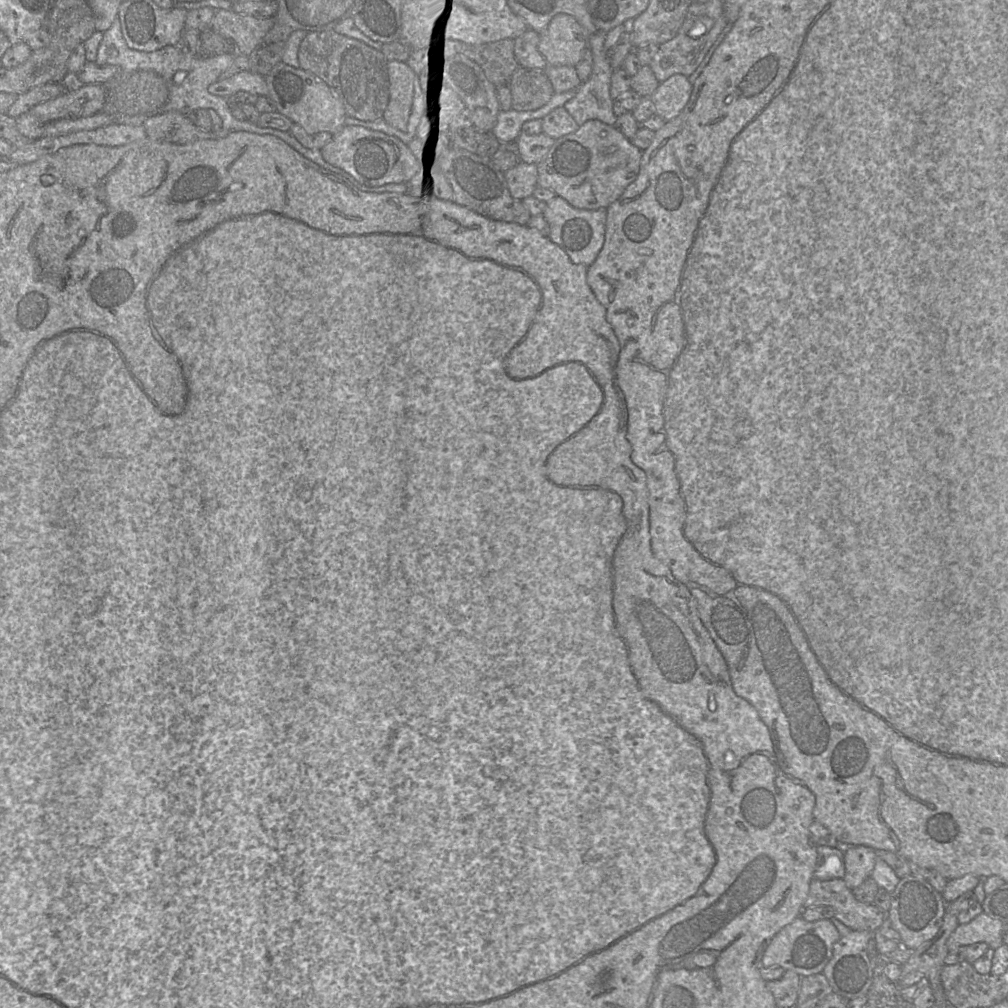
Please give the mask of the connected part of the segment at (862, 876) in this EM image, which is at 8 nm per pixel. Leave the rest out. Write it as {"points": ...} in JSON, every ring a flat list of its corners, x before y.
{"points":[[864,845,849,847,844,852,845,876,844,881,850,889,862,884,870,877,877,855,874,849]]}

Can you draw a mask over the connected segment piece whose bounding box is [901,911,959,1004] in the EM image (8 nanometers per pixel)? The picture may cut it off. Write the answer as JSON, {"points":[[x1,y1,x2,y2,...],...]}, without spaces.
{"points":[[947,911,937,935,912,951,907,962,903,964,901,978,913,971,923,972,926,976,925,984,932,988,937,1004,943,1003,943,997,945,997,941,972,945,965,945,958,949,953,947,940,958,925,957,916]]}

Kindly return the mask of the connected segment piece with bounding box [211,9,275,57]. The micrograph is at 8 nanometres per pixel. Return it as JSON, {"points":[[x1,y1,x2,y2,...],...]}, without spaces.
{"points":[[220,9,215,13,211,29,233,39,238,46,238,54,250,57,264,44,264,38,274,23,274,18,257,18,237,13,233,9]]}

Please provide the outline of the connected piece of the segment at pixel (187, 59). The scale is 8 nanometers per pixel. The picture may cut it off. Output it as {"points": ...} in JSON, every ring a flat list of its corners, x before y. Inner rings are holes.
{"points":[[116,17,111,27,103,33,95,61,98,65,112,64,119,67,119,72,103,84,105,102,101,111,109,115,113,123,139,126,143,125,144,121,150,117,172,110,187,115,200,108,213,109,223,121,221,130,229,132,243,130,274,135,284,140,304,157,314,160,320,165,329,166,330,164,323,159,320,150,304,147,290,132,261,127,248,120,236,119,231,112,227,98,209,92,209,86,219,81,220,75,230,68,235,57,233,54,222,54,201,58,185,54,179,46,166,46,152,52,131,49,123,37,120,18],[110,47,118,50,116,57,111,57,108,54]]}

